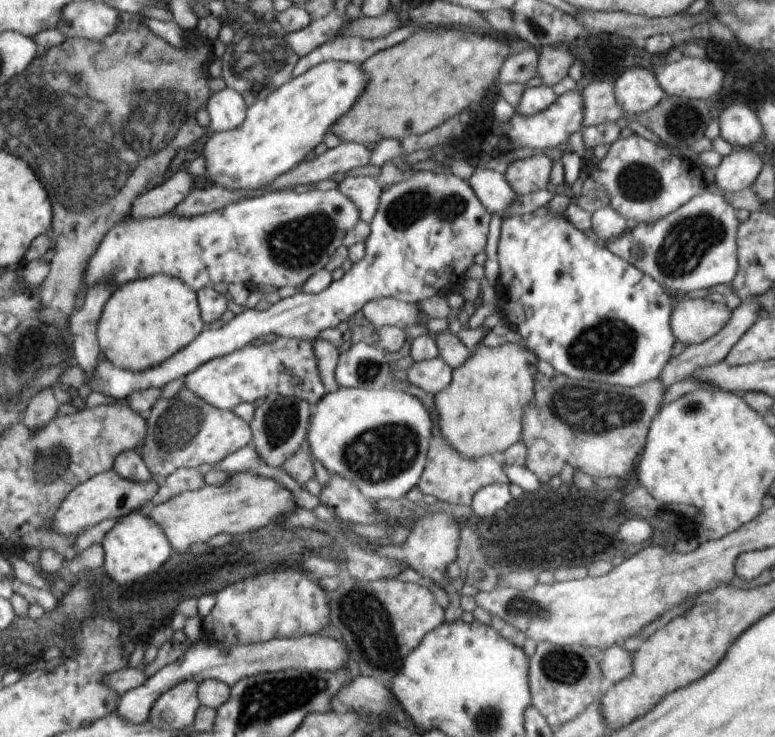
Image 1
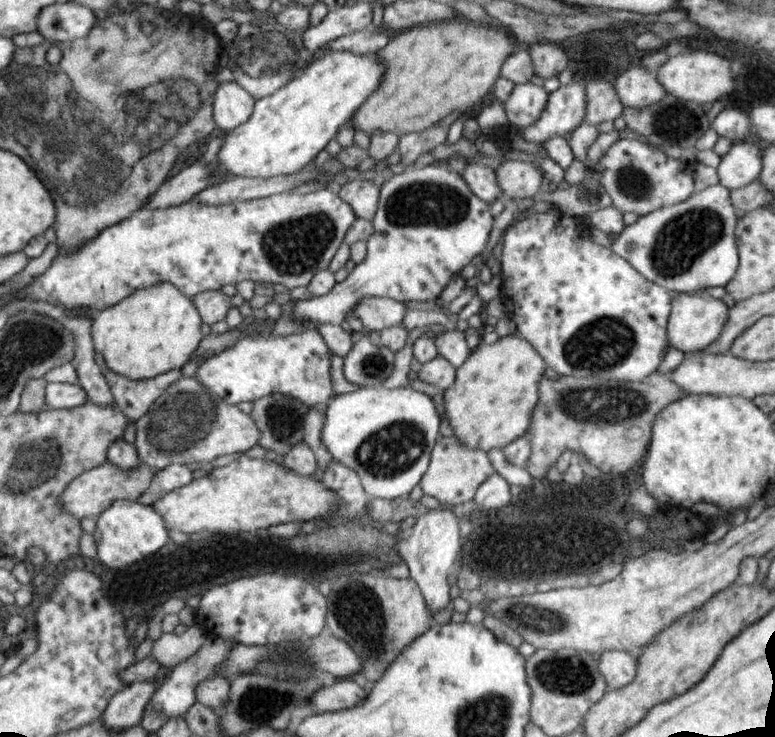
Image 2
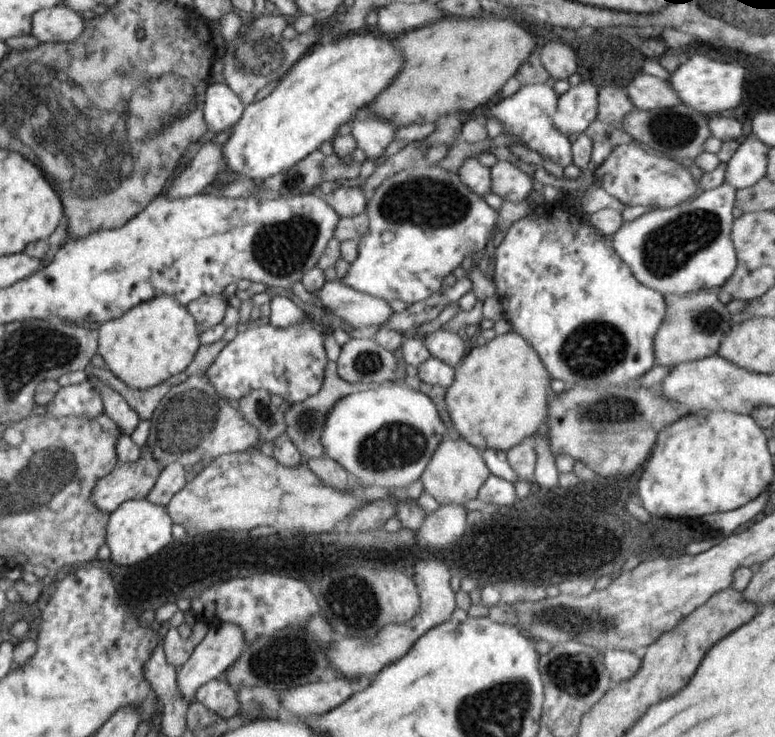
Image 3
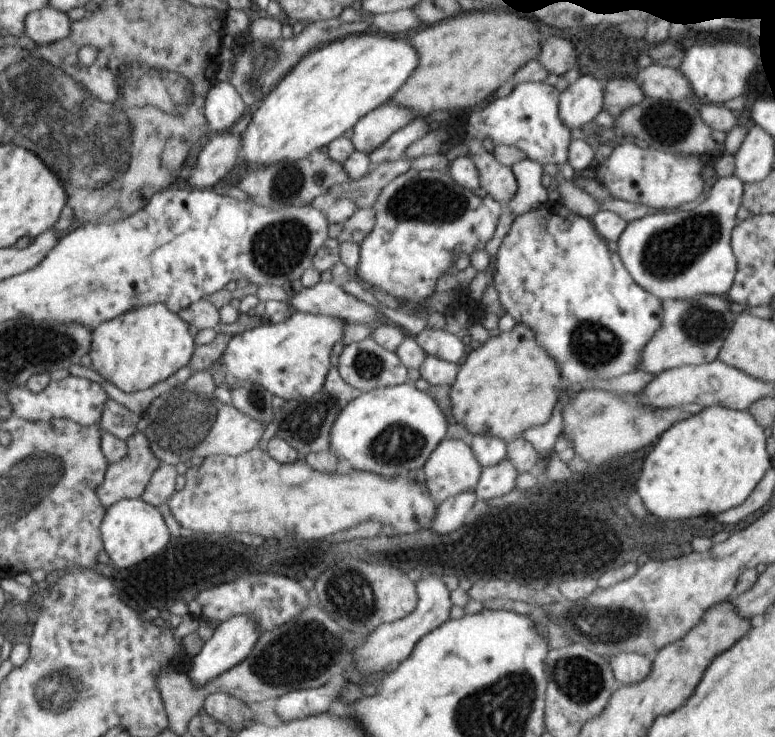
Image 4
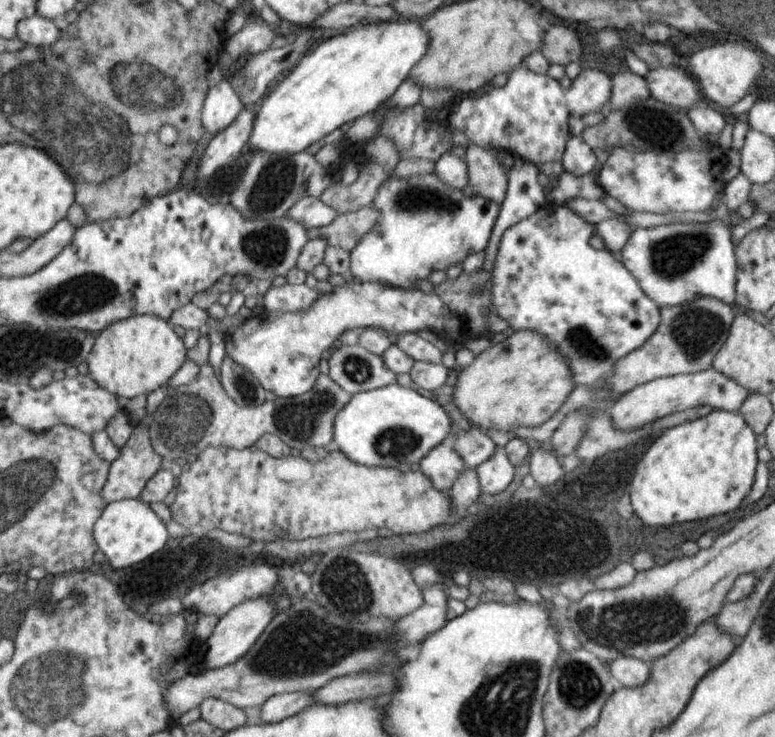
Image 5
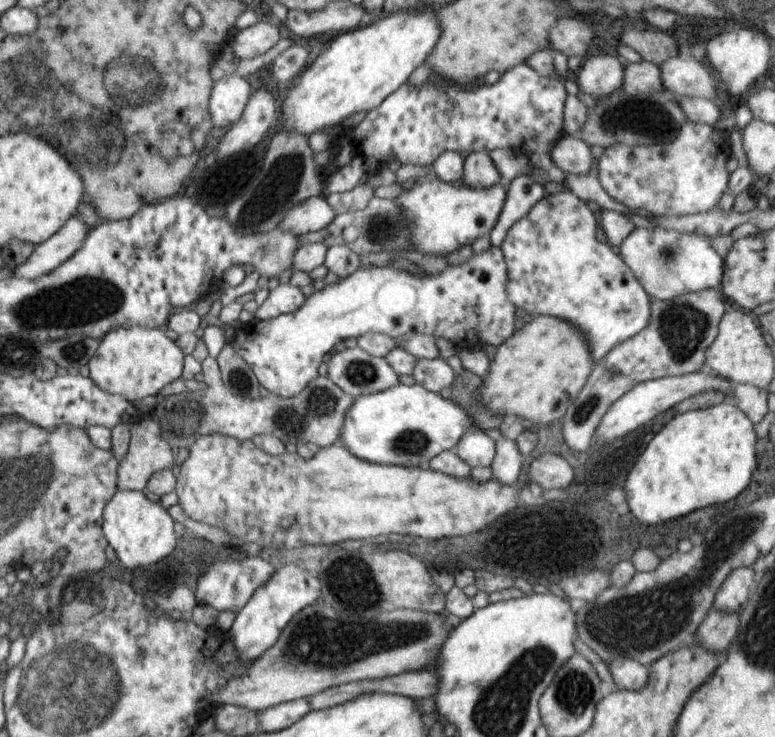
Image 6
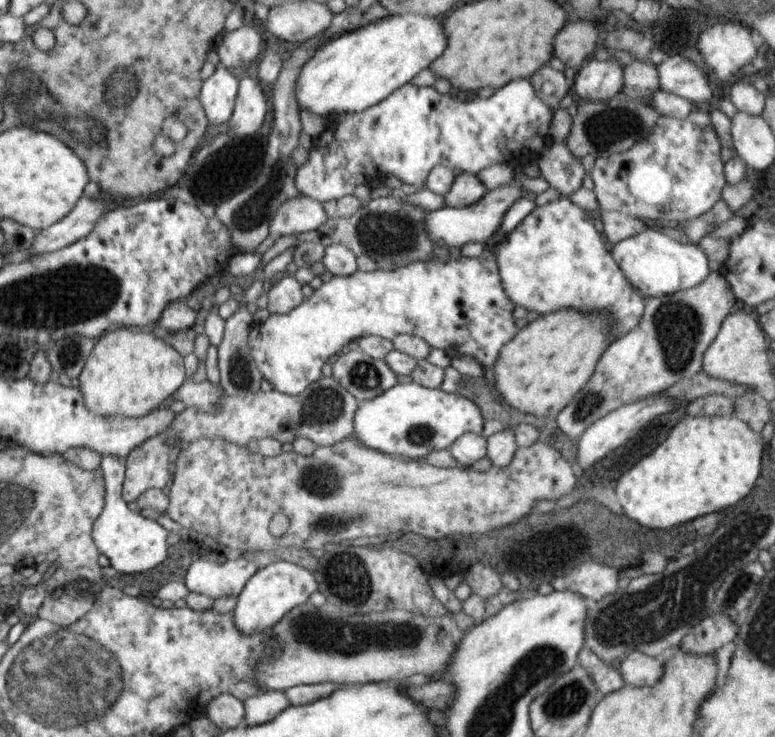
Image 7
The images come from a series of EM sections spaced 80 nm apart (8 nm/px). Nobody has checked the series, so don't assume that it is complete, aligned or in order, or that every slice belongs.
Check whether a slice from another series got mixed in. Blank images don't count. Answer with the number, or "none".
none

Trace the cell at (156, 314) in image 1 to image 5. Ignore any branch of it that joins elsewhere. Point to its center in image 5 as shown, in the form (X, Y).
(131, 358)

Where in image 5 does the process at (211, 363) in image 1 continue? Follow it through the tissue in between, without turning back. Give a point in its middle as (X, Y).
(282, 351)

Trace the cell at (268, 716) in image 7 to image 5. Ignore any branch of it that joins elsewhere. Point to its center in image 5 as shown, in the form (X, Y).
(280, 707)

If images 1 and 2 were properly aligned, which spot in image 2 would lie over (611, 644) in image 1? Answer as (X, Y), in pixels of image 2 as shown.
(607, 648)

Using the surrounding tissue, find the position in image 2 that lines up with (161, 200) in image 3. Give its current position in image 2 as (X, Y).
(163, 197)

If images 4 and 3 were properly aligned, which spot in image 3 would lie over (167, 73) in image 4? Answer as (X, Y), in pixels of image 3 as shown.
(163, 73)

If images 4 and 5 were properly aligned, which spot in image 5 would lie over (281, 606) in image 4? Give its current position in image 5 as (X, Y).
(278, 605)

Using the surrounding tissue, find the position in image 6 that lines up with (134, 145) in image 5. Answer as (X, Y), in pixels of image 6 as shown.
(134, 141)

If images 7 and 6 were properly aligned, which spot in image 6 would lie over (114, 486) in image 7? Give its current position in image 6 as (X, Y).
(120, 466)

